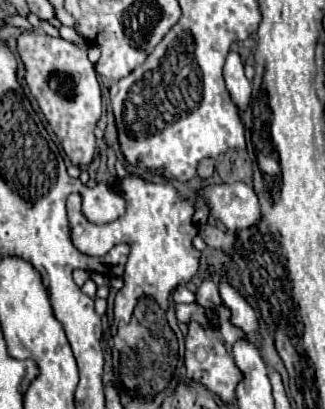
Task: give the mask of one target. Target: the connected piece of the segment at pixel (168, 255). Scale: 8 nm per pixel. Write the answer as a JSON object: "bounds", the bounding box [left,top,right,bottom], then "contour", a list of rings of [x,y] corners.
{"bounds":[66,175,200,347],"contour":[[[130,175],[122,181],[118,181],[118,193],[126,201],[126,213],[106,225],[92,225],[90,221],[84,219],[81,211],[81,197],[78,193],[70,194],[66,211],[68,211],[68,223],[70,223],[70,237],[72,243],[78,251],[86,255],[104,255],[114,247],[116,243],[128,243],[130,245],[130,257],[125,266],[124,287],[116,293],[114,299],[114,323],[120,321],[130,321],[132,311],[142,297],[152,297],[160,309],[170,315],[170,327],[176,333],[180,347],[182,347],[182,333],[178,329],[178,321],[174,315],[174,305],[170,303],[170,295],[178,285],[188,283],[194,273],[198,271],[198,261],[200,261],[200,251],[192,245],[192,239],[196,237],[196,227],[192,223],[194,215],[194,205],[190,201],[180,199],[176,189],[168,183],[160,181],[144,181],[136,175]]]}

